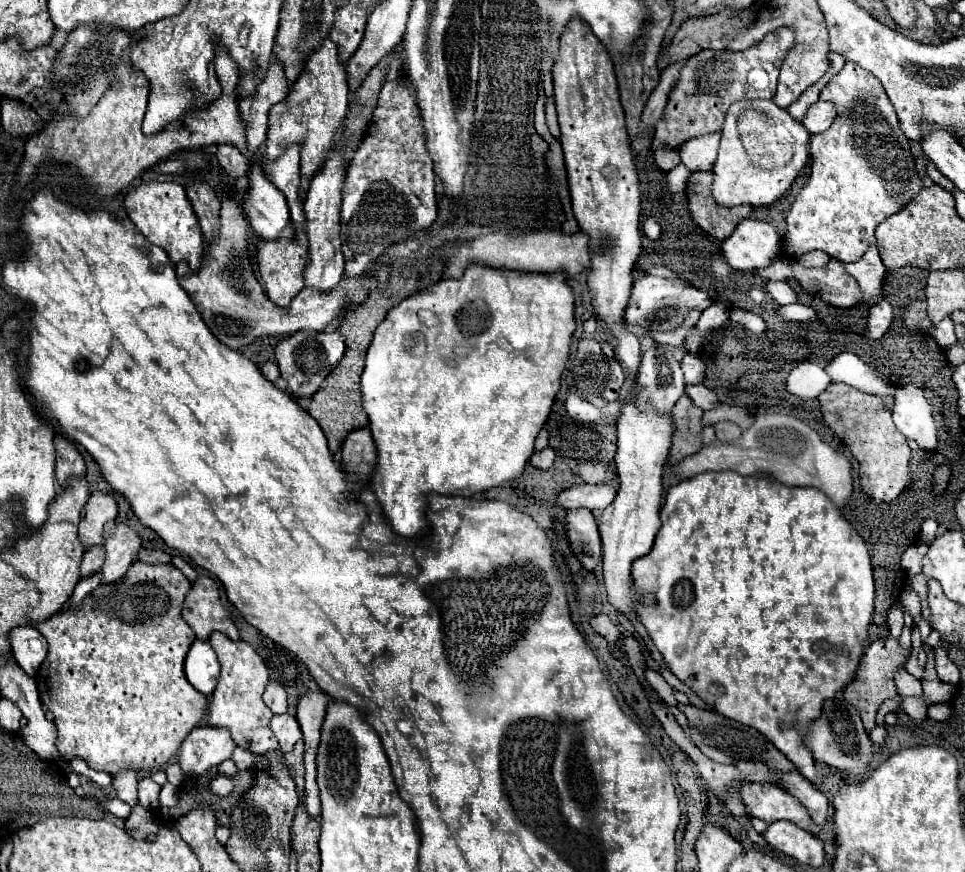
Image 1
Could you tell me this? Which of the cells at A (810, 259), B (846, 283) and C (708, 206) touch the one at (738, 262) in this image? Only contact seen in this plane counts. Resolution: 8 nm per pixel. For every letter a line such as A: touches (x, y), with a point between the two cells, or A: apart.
A: apart
B: touches (769, 265)
C: touches (736, 226)

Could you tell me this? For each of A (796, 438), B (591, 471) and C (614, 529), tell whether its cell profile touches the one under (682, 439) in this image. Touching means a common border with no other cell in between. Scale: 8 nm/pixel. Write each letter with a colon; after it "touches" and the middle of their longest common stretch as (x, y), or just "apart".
A: touches (685, 457)
B: apart
C: touches (671, 438)

